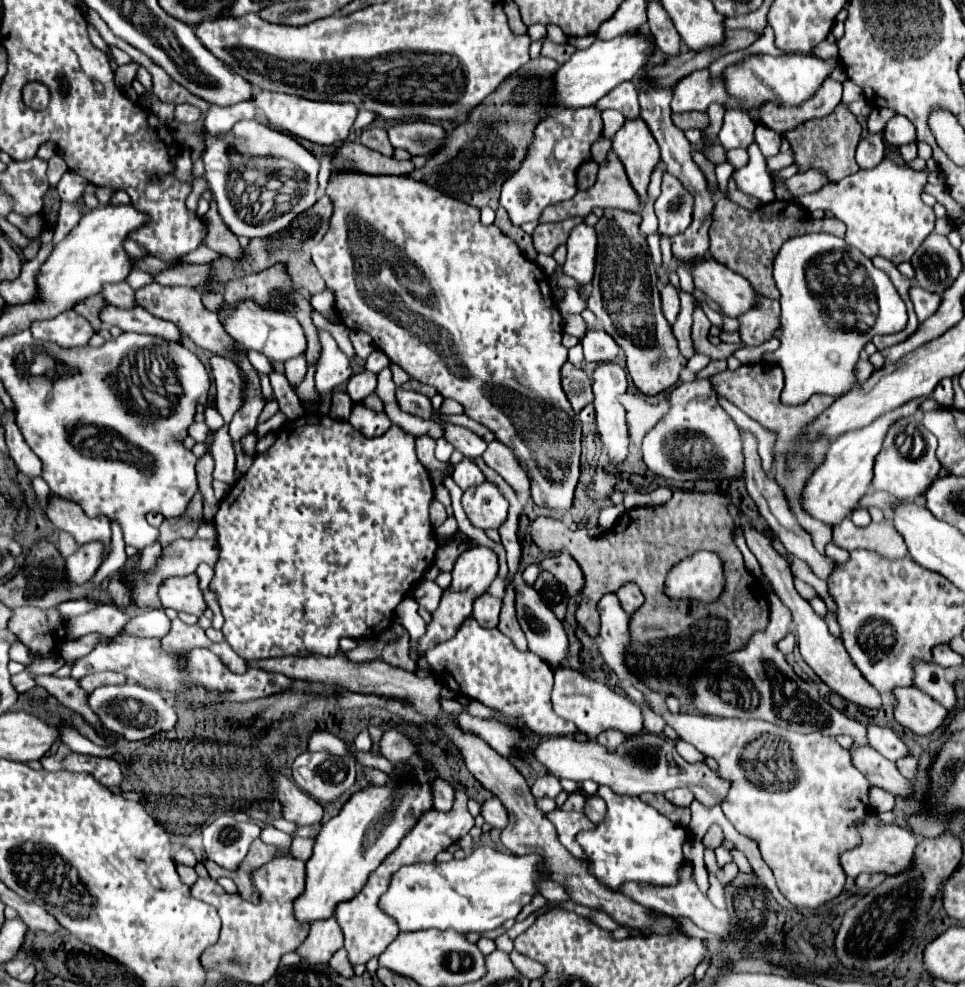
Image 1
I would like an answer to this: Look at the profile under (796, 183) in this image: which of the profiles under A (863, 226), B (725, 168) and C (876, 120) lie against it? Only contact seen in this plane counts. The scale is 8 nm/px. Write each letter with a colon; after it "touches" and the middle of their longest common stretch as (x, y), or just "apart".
A: touches (812, 191)
B: apart
C: apart

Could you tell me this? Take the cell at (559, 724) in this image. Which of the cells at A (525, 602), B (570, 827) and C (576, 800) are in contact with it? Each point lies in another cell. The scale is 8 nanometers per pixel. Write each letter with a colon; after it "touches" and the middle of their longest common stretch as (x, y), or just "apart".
A: touches (539, 657)
B: apart
C: apart

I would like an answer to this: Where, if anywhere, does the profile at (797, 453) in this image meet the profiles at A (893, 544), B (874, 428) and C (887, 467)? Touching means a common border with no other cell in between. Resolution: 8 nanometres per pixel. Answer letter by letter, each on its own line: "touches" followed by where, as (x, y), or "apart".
A: touches (832, 533)
B: touches (806, 486)
C: apart

